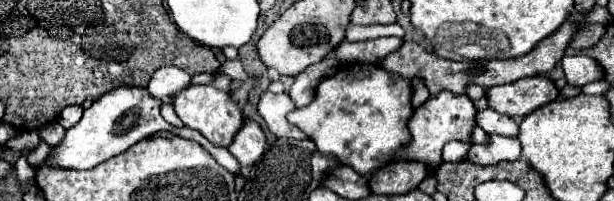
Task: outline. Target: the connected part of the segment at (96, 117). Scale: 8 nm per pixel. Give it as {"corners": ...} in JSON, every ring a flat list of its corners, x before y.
{"corners":[[120,86,112,88,104,96,100,96,90,108,84,110,80,122,70,128,64,140,50,150,50,164,58,168,74,168,74,170,90,170,120,152,126,152,132,144,150,138,154,134,164,132,166,120,160,116,162,100,150,96,148,88,140,86]]}

